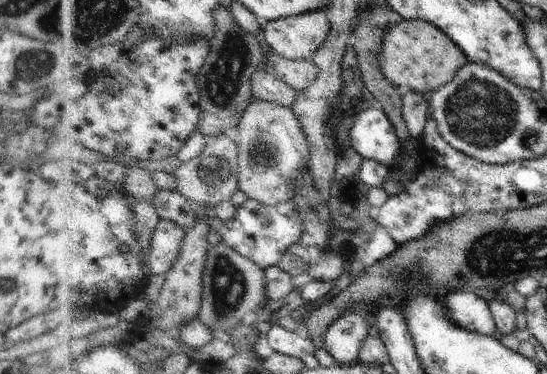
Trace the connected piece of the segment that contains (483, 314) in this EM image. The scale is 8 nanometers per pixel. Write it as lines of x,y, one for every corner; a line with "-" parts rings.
477,290
450,292
443,302
448,307
450,319
464,329
489,336
498,333
498,322
490,301
479,296

